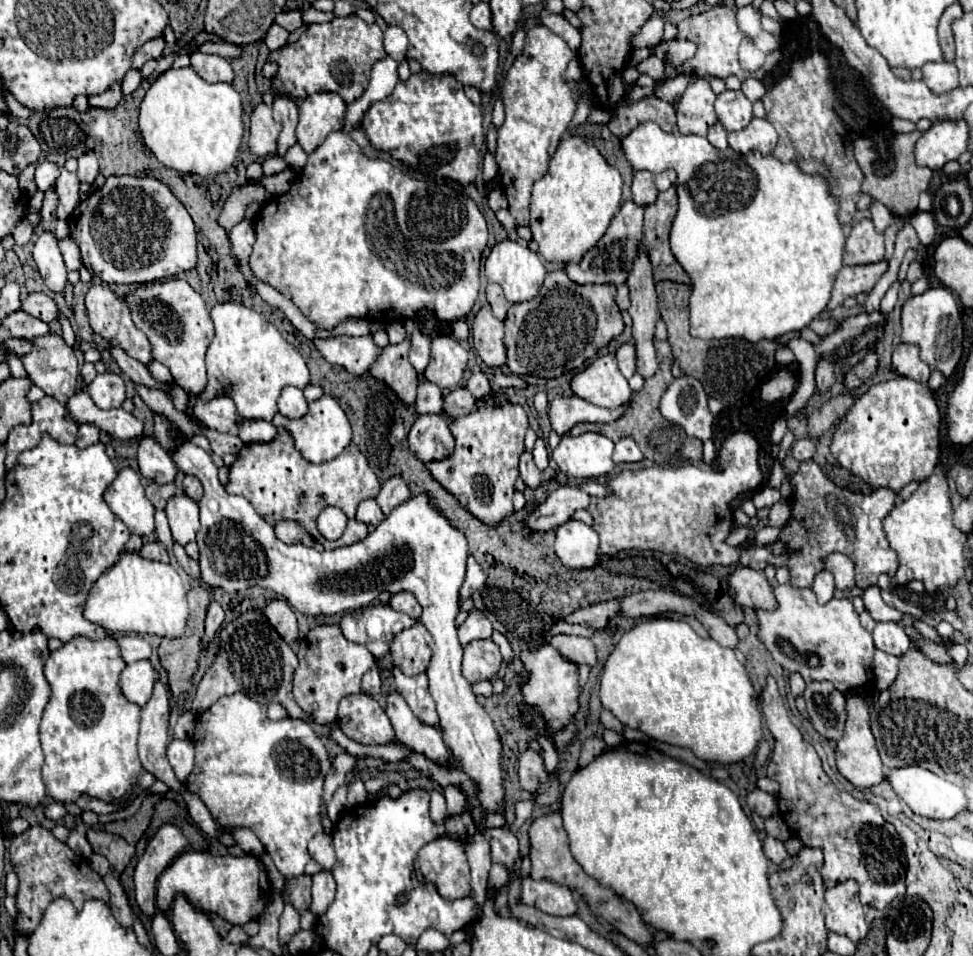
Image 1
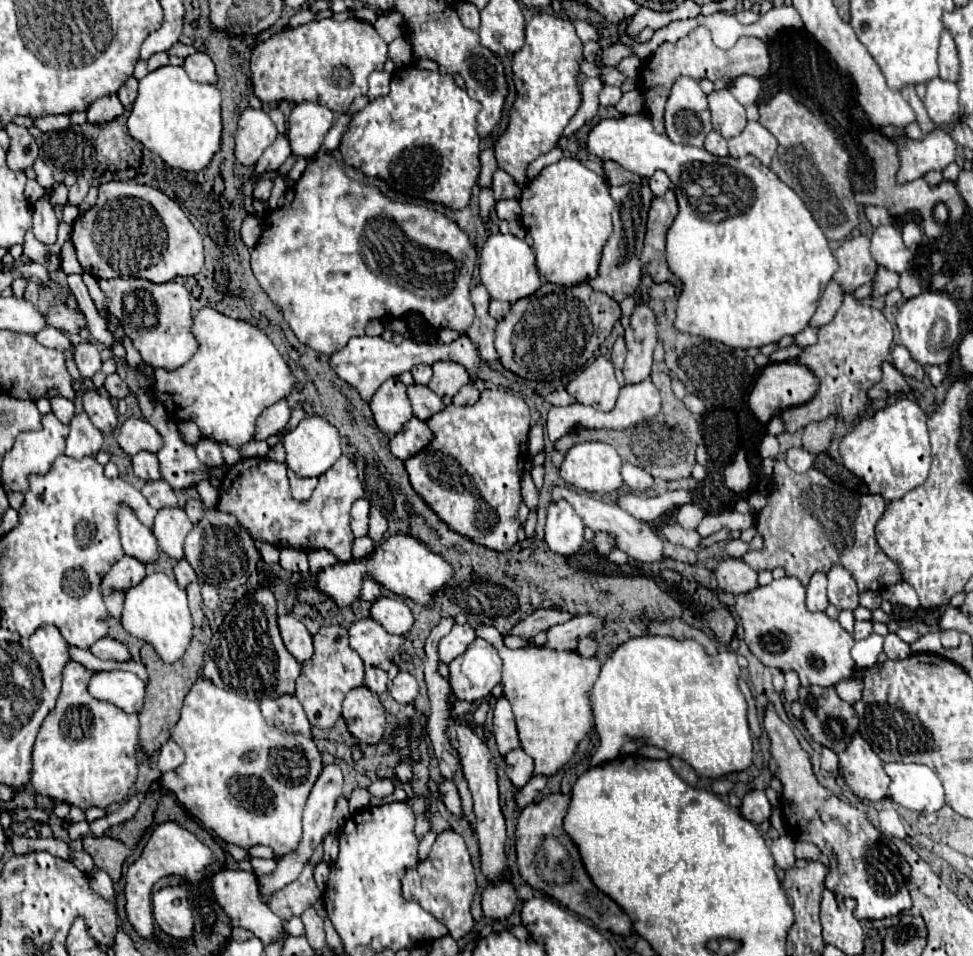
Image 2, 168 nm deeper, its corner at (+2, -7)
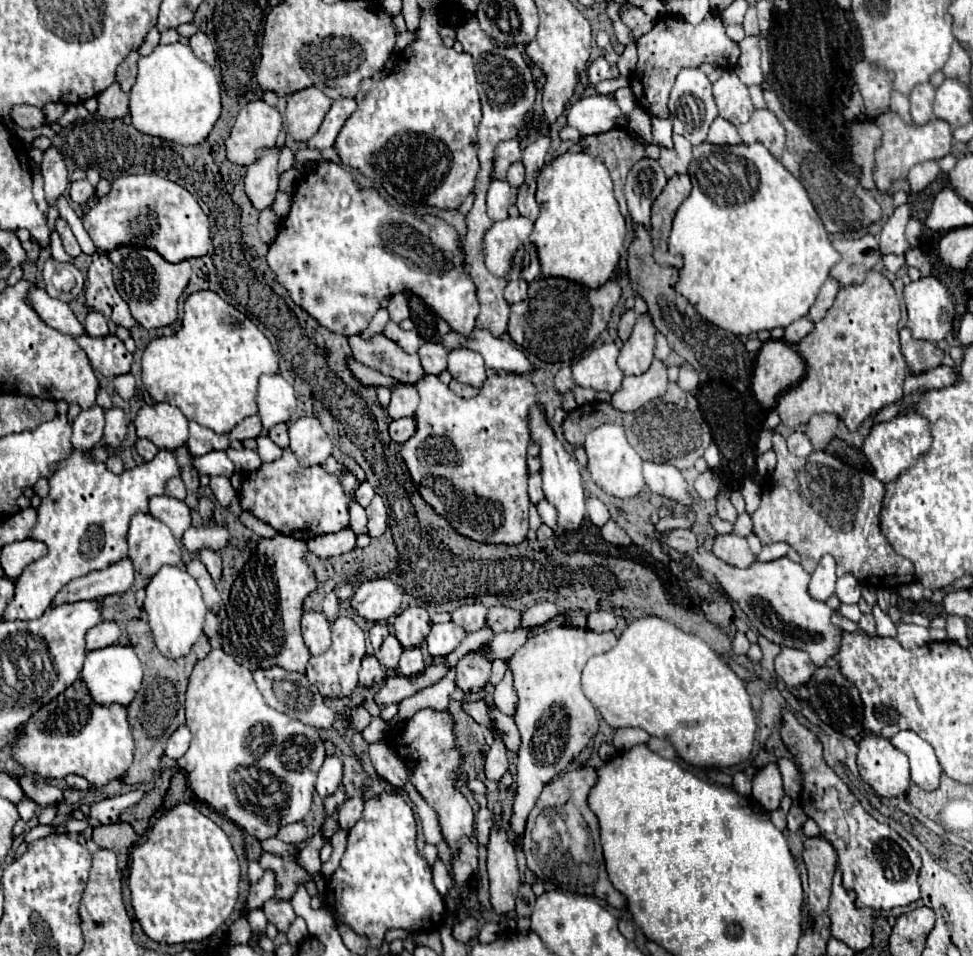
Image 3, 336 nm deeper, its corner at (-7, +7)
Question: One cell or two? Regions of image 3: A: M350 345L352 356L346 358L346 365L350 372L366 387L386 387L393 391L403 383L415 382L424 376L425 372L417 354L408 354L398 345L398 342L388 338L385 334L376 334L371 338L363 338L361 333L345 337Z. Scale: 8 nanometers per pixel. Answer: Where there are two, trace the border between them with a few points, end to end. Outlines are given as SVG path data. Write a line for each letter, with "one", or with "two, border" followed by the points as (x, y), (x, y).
A: two, border (352, 356), (362, 364), (377, 368), (403, 382)

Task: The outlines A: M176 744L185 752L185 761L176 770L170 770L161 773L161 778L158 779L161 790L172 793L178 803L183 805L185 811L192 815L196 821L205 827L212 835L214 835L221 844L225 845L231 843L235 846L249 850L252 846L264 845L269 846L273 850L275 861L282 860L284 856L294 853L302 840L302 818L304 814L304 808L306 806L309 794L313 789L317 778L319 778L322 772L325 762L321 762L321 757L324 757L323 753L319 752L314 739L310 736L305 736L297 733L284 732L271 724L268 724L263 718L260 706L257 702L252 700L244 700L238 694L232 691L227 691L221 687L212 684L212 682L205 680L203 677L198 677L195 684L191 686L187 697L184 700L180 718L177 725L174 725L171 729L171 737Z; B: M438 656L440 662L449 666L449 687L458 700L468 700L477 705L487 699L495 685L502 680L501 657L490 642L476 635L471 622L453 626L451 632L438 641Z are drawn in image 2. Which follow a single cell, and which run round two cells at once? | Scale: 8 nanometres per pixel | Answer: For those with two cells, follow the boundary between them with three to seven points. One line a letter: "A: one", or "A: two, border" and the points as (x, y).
A: one
B: two, border (478, 637), (462, 652), (447, 664)

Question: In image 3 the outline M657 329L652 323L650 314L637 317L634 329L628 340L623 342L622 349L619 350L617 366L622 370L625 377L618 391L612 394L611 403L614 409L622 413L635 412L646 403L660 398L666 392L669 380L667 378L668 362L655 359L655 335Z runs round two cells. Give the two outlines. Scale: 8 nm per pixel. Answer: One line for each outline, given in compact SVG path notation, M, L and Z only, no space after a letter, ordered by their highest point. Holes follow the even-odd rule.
M650 314L637 317L634 329L628 340L619 350L617 366L625 376L644 374L655 359L655 335L657 329L652 323Z
M653 359L650 368L639 376L625 376L618 391L612 394L614 409L622 413L635 412L646 403L660 398L666 392L668 362Z

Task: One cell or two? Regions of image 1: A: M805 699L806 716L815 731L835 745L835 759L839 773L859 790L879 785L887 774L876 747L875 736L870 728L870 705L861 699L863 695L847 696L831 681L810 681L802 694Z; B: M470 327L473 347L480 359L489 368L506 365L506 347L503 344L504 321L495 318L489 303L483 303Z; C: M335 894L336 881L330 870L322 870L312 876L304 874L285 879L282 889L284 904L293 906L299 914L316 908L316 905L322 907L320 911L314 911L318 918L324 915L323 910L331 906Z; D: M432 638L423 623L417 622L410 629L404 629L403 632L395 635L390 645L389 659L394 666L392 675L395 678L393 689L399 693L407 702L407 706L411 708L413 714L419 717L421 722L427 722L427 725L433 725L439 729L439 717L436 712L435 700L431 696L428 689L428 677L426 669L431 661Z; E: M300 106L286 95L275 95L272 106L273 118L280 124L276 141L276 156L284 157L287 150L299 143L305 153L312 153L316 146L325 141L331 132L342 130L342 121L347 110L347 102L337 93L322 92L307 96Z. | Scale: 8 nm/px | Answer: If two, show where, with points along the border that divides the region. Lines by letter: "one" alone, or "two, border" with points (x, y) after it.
A: two, border (847, 696), (845, 698), (846, 721), (842, 734), (833, 743)
B: one
C: two, border (311, 876), (310, 897), (313, 906)
D: two, border (394, 667), (398, 666), (407, 674), (425, 672)
E: two, border (298, 106), (297, 122), (295, 125), (295, 138), (297, 142)

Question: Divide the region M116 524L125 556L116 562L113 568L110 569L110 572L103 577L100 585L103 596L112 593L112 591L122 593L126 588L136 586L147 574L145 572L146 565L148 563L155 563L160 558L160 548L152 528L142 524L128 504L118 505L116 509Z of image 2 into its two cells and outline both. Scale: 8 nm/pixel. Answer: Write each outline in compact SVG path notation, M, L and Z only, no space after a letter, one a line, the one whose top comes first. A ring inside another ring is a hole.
M128 504L118 505L116 524L125 555L133 556L145 565L160 558L160 548L152 528L142 524Z
M125 555L121 560L116 562L110 572L103 577L101 582L101 592L106 596L112 591L122 593L126 588L136 586L145 578L147 574L147 566L141 560L133 558L133 556Z

